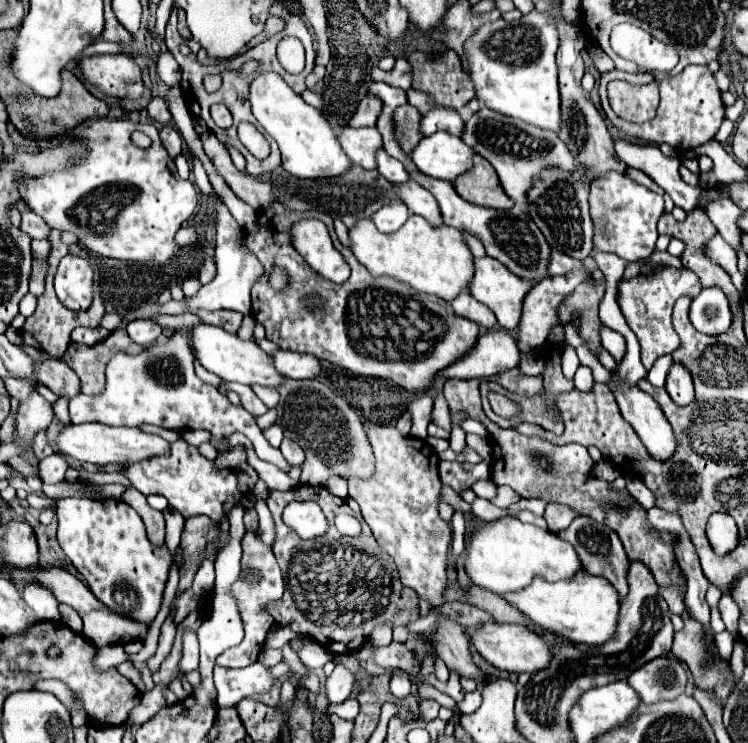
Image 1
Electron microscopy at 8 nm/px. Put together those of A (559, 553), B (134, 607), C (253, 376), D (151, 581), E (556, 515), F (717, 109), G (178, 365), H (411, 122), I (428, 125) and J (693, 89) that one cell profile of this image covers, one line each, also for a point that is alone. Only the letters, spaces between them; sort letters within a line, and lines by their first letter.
A
B D
C
E
F J
G
H
I

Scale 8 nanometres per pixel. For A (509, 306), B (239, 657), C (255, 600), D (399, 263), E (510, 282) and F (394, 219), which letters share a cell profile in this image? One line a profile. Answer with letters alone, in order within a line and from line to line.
A E
B C
D
F

